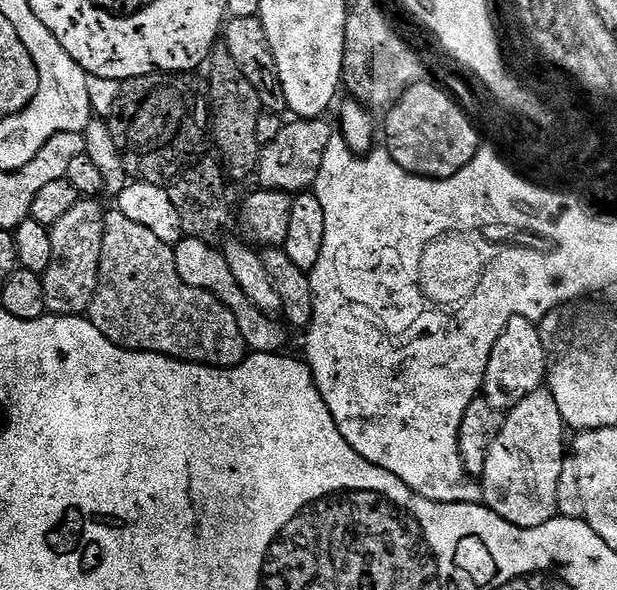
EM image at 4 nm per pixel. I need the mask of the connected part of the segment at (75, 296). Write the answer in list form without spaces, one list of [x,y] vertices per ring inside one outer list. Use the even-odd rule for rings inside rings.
[[[81,198],[74,205],[74,209],[70,209],[70,213],[66,213],[61,220],[50,229],[50,246],[53,249],[53,255],[50,256],[50,269],[46,269],[43,273],[44,292],[46,293],[46,305],[48,311],[54,315],[84,315],[87,312],[88,306],[94,301],[94,293],[98,289],[98,277],[100,276],[100,262],[102,261],[102,237],[104,236],[104,216],[105,208],[100,208],[101,204],[95,199]]]

